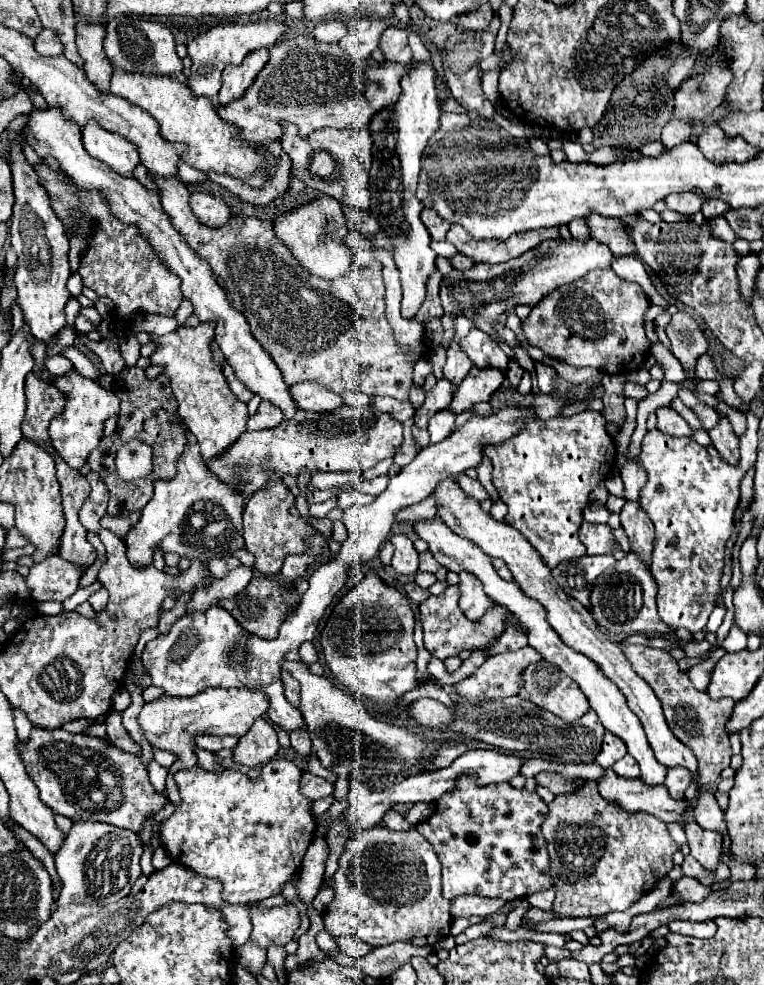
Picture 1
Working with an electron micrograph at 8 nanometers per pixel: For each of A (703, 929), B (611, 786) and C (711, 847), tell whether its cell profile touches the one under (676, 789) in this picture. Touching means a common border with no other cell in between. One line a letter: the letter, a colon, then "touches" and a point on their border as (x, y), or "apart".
A: apart
B: touches (670, 795)
C: apart

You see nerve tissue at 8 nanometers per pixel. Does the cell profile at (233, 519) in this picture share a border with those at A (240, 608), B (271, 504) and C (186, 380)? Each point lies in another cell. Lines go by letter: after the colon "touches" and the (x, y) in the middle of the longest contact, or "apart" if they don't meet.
A: apart
B: touches (243, 522)
C: touches (201, 453)

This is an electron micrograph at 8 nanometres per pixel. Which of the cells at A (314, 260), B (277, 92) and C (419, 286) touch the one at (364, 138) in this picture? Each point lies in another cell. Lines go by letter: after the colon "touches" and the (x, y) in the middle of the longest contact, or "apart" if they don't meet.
A: touches (333, 197)
B: touches (315, 130)
C: touches (372, 148)

